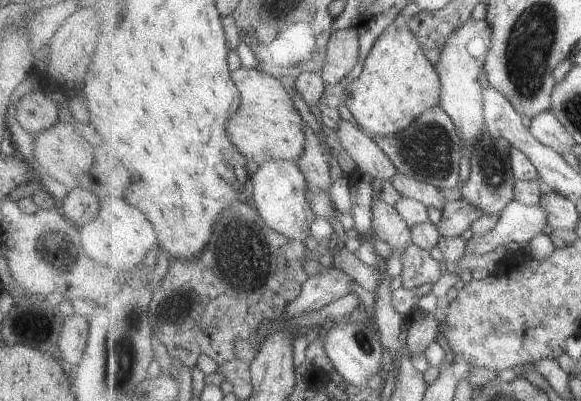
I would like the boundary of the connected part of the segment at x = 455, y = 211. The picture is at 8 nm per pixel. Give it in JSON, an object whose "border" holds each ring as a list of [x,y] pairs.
{"border":[[[465,198],[461,201],[450,200],[448,206],[442,212],[439,229],[442,236],[461,236],[472,228],[476,220],[480,220],[485,212],[480,206],[474,206]]]}

